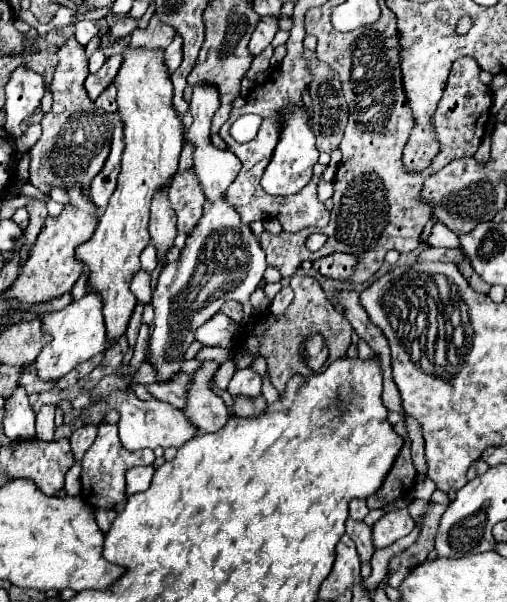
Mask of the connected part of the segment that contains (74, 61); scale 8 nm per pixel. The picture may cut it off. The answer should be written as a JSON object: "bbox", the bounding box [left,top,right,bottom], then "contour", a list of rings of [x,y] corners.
{"bbox":[30,37,114,195],"contour":[[[72,37],[58,51],[58,67],[50,83],[54,105],[52,111],[42,119],[42,137],[30,149],[30,183],[38,187],[44,195],[50,195],[52,187],[70,189],[72,185],[82,185],[82,193],[88,193],[92,179],[102,171],[112,143],[114,115],[98,111],[90,101],[84,81],[88,75],[86,49],[78,45]]]}

